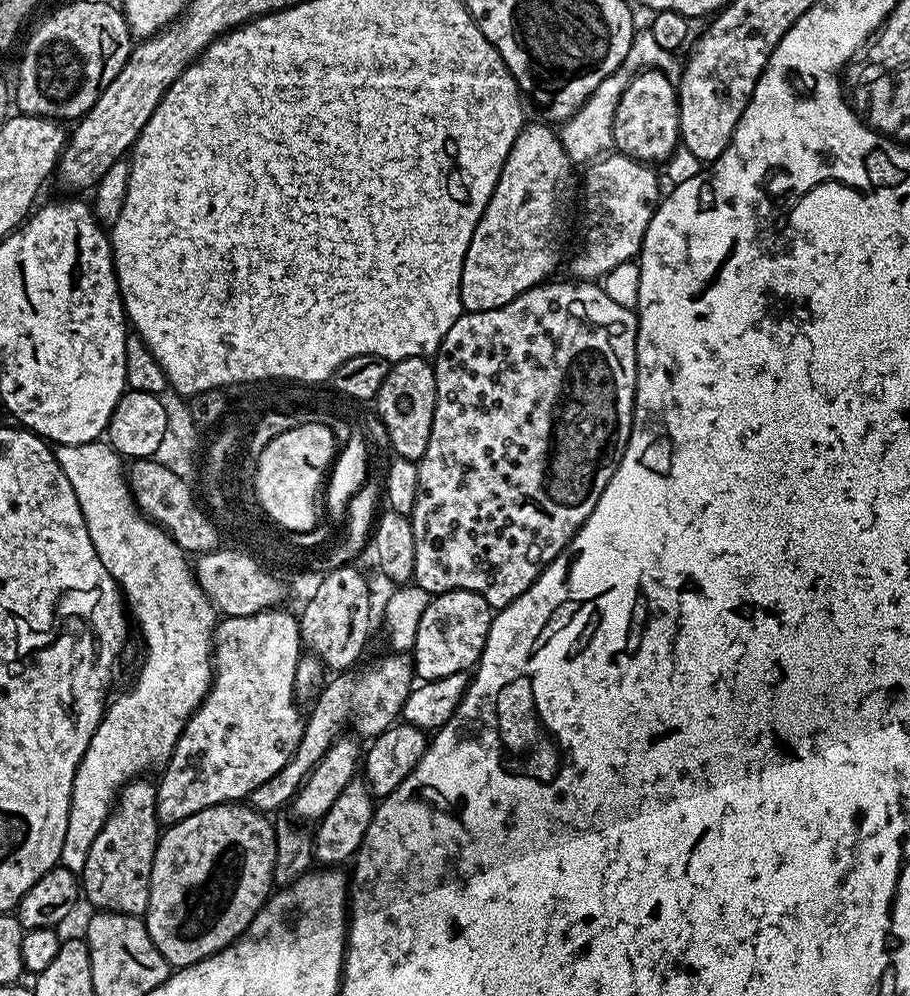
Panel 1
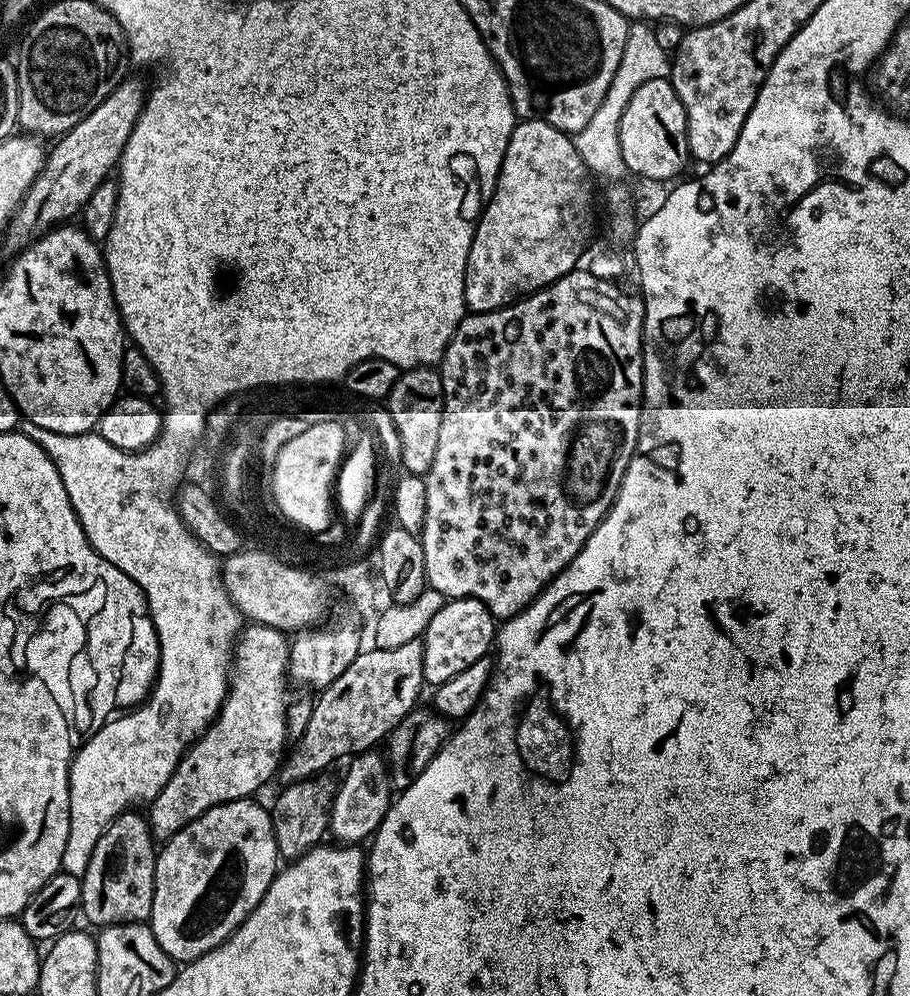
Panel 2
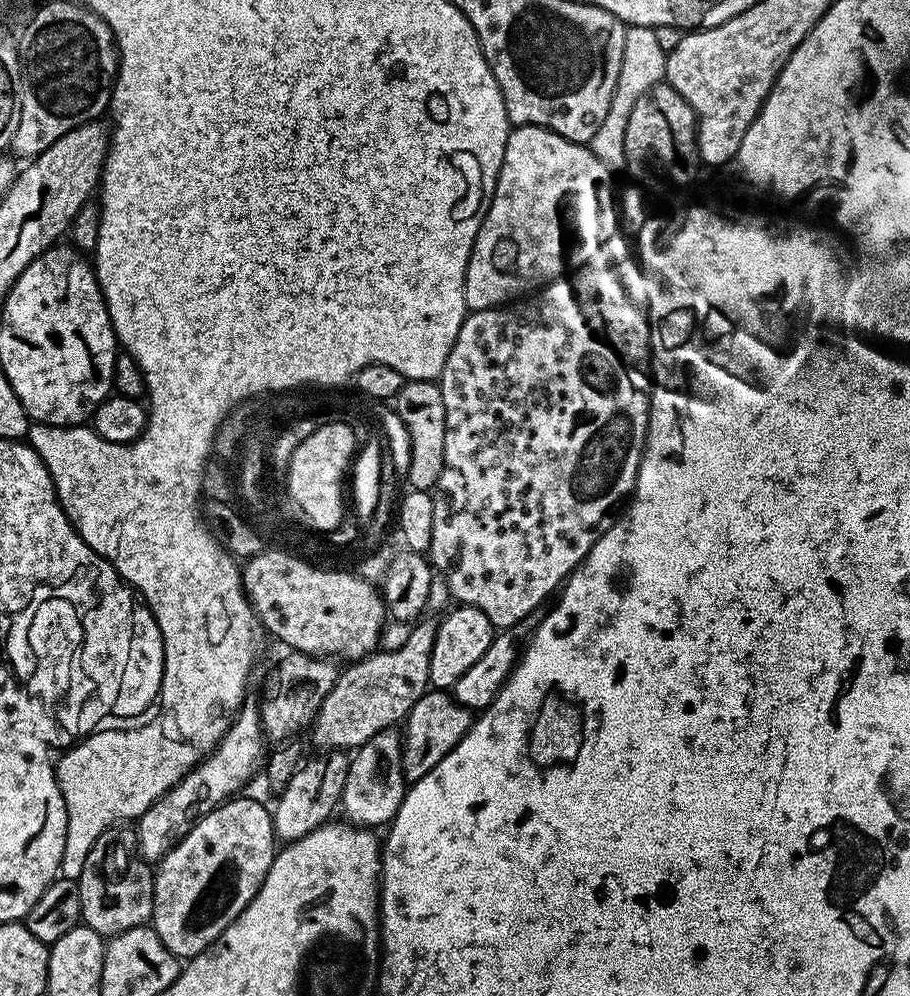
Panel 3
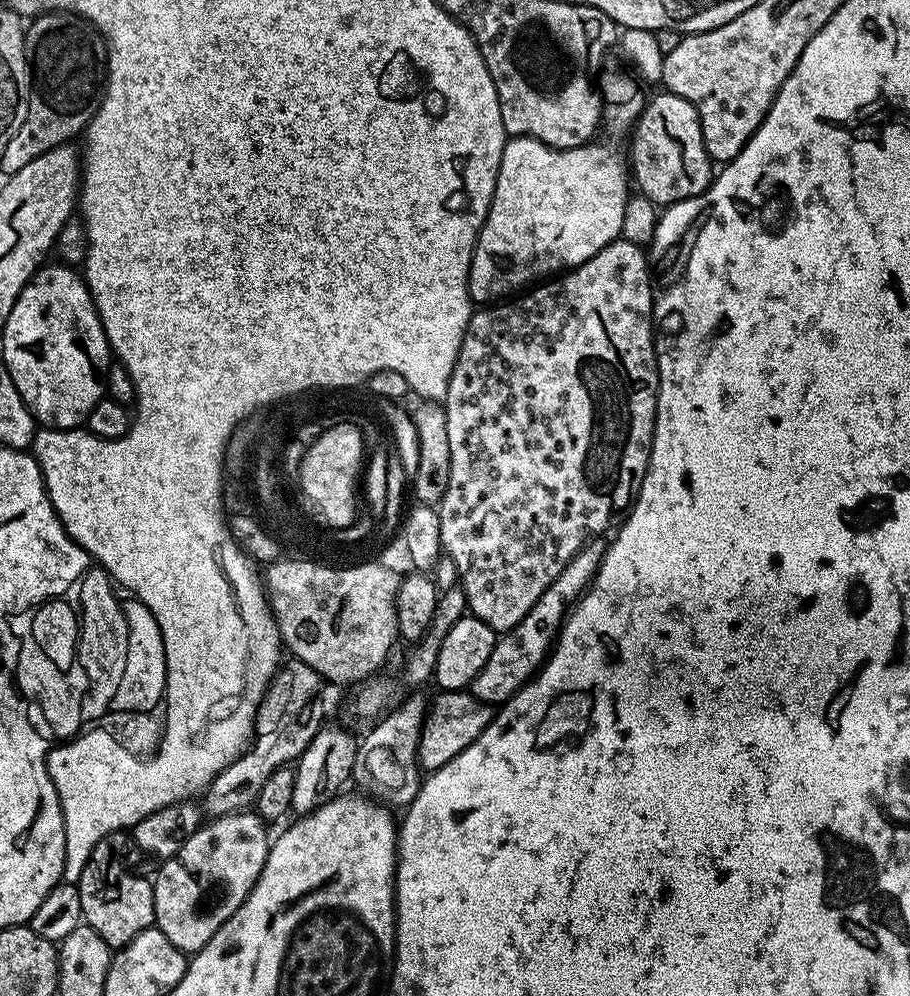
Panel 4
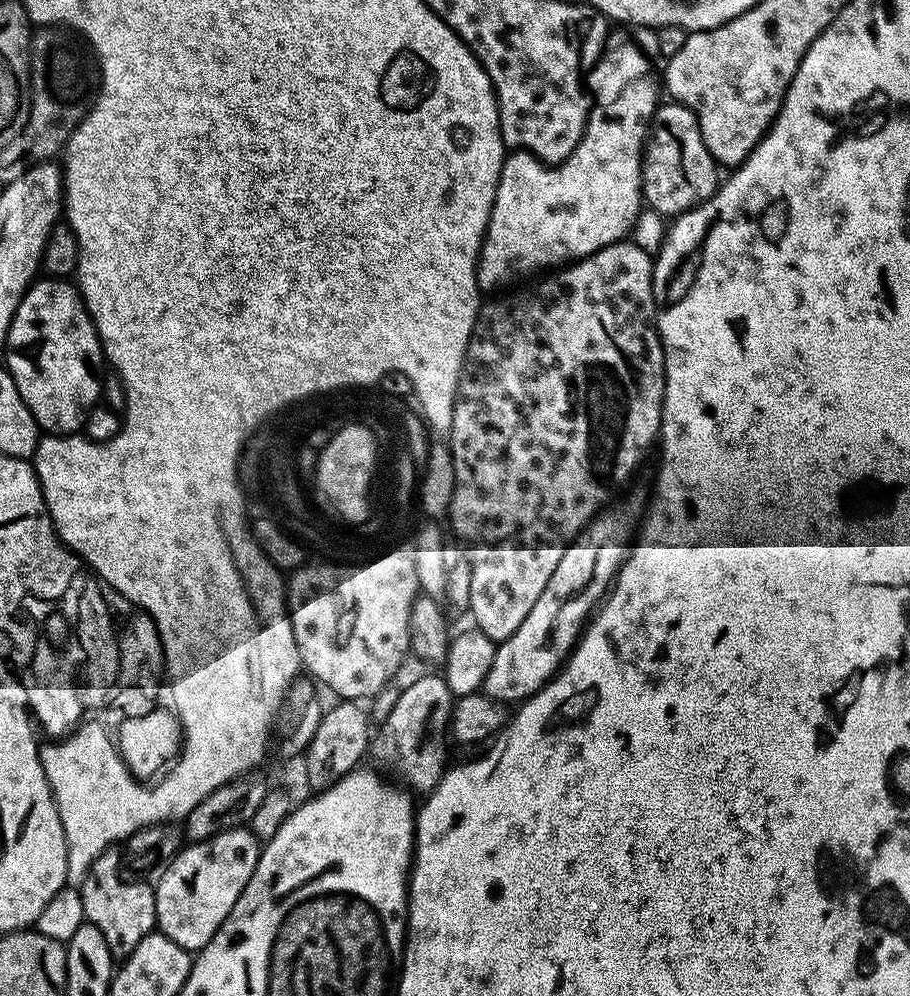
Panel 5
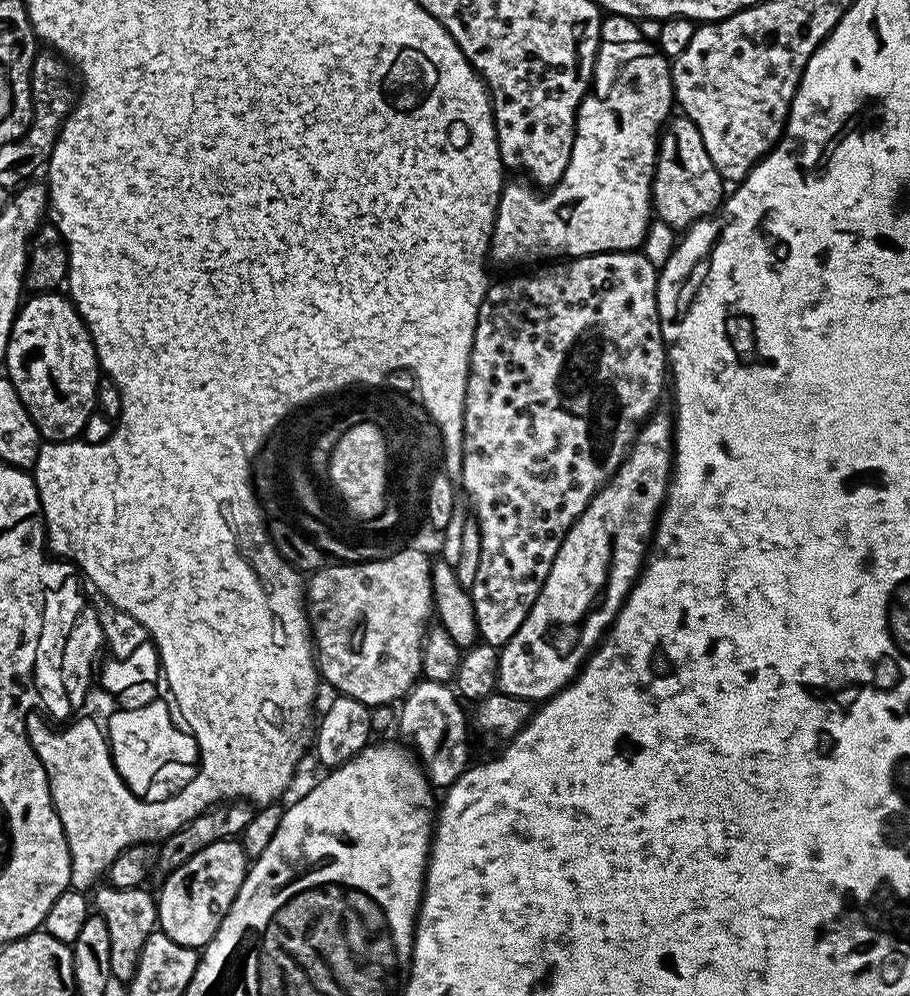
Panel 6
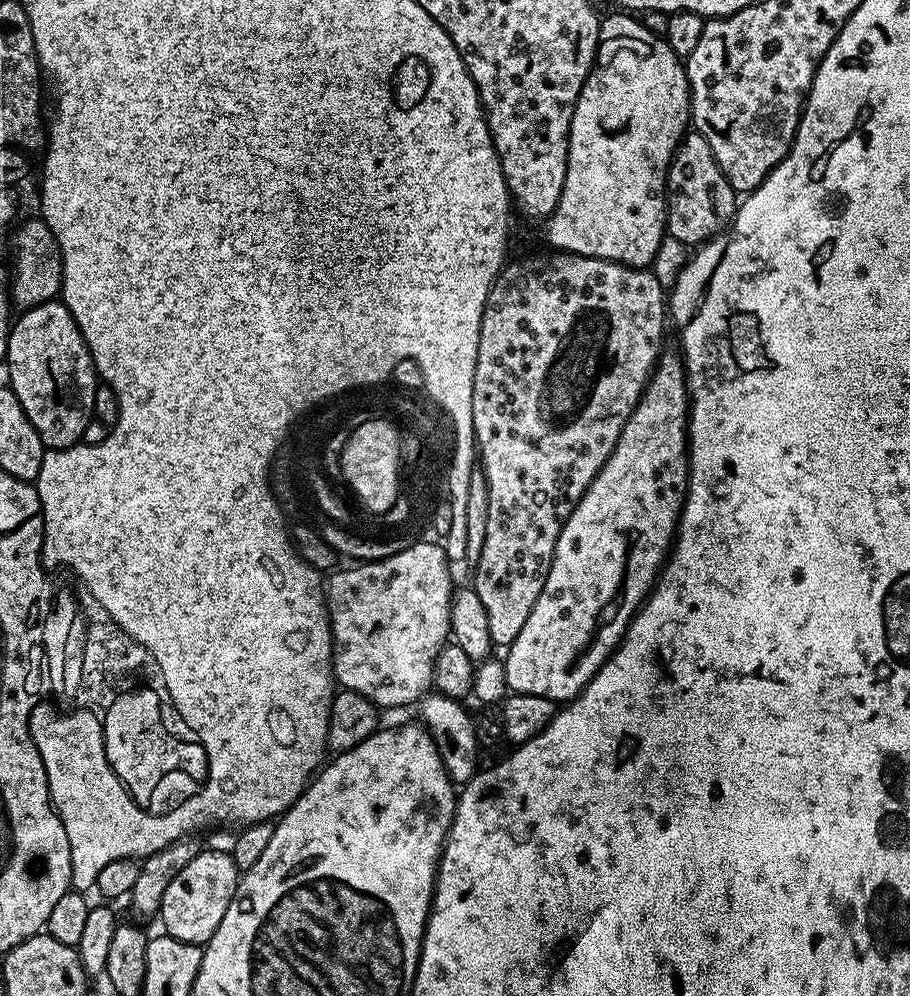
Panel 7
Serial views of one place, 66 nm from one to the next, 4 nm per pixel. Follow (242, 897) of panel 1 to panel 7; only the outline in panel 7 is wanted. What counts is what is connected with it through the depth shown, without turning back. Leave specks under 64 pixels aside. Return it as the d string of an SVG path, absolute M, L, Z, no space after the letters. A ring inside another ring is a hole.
M201 850L193 860L186 862L186 866L182 866L182 870L178 870L170 886L166 886L166 894L162 894L158 920L164 923L163 931L187 944L207 944L222 918L226 918L226 910L234 898L241 875L227 851Z

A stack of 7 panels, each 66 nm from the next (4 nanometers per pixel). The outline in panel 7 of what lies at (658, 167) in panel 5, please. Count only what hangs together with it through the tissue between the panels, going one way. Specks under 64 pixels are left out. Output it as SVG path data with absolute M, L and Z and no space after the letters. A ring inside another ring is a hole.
M694 130L685 131L681 141L676 145L676 152L668 166L666 181L666 232L685 246L699 246L709 238L719 236L731 225L736 215L738 194L730 186L730 182L722 174L714 154L710 150L710 142L702 138Z

